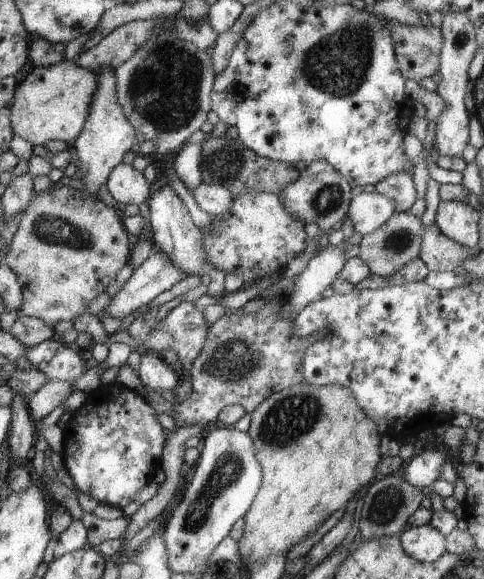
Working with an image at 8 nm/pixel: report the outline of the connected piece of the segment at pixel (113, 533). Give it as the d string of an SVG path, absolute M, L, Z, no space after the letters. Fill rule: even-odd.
M84 513L81 521L88 528L88 546L98 549L105 540L121 538L129 525L130 518L124 515L114 520L104 520L95 517L93 514Z

